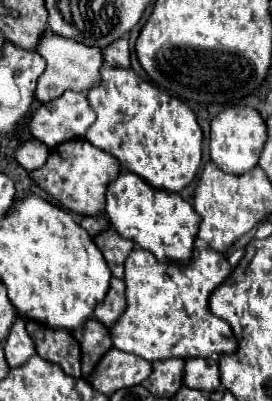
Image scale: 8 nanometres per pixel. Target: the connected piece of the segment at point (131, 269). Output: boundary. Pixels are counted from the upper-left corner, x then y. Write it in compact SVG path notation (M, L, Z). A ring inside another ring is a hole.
M134 249L130 257L126 259L126 311L122 317L112 325L110 335L116 349L134 353L146 361L166 361L166 359L188 359L188 357L210 357L214 353L218 355L230 355L238 349L238 341L230 329L228 323L214 317L210 313L210 295L214 289L218 289L228 275L232 273L232 265L228 263L224 253L216 253L214 249L194 249L190 263L162 263L156 261L152 253L146 249Z

